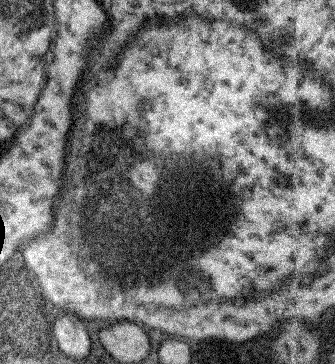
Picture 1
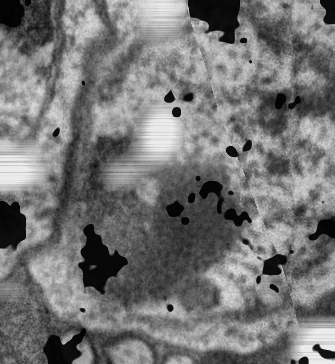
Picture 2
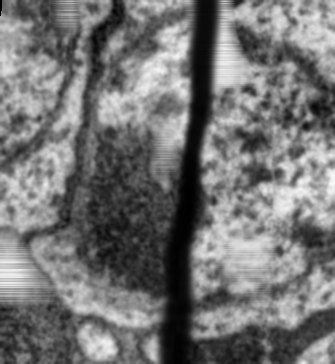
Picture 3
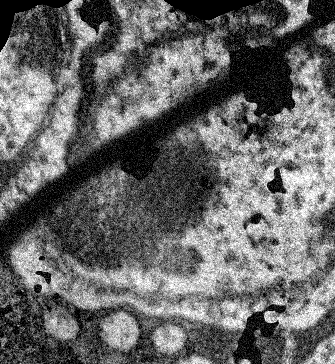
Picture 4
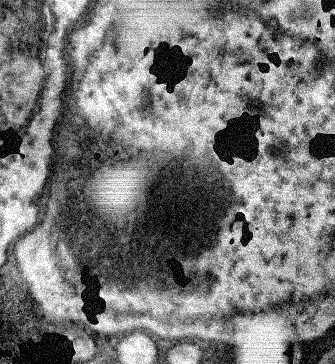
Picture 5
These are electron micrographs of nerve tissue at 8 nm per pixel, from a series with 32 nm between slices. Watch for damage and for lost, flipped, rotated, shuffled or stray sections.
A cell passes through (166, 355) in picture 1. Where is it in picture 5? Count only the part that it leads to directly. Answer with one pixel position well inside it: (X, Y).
(186, 359)

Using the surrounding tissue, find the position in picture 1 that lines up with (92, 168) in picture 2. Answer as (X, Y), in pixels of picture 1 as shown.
(88, 155)

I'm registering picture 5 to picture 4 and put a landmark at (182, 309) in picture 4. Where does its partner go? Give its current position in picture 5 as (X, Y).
(197, 328)

